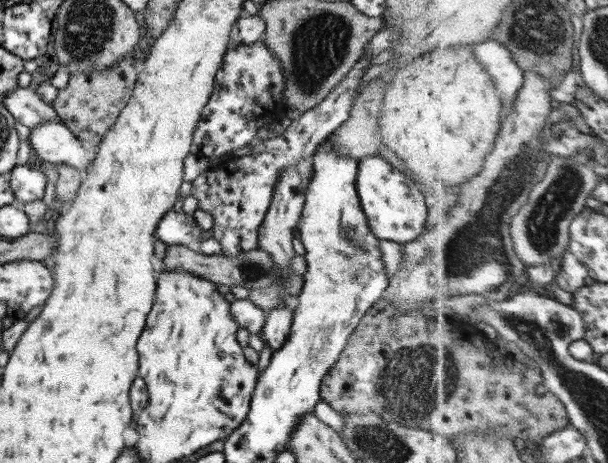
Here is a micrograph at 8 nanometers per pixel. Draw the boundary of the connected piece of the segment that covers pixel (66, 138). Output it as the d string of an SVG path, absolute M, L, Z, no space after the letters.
M61 121L42 122L39 126L32 128L27 136L27 142L40 160L54 165L64 164L64 166L78 168L78 170L82 170L81 174L86 168L90 168L90 164L94 160L94 153L85 150L82 140L72 135L72 132Z

